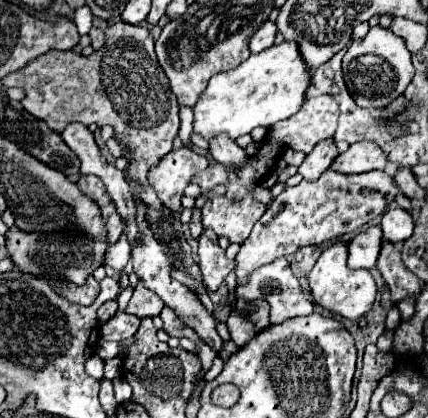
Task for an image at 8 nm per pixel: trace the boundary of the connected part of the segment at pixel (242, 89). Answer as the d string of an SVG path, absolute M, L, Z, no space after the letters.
M288 40L274 44L264 52L250 54L238 68L210 78L208 88L194 106L194 132L202 134L204 140L220 132L236 140L242 134L250 134L256 126L270 128L280 120L288 120L302 108L310 84L312 74L302 60L298 44Z

